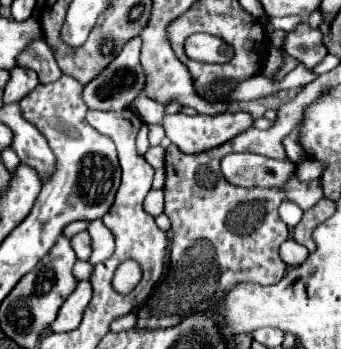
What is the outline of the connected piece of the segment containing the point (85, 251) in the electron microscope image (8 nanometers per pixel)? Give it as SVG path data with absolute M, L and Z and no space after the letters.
M87 231L77 233L75 237L71 237L71 245L73 245L79 261L89 261L93 247L91 247L91 235Z

